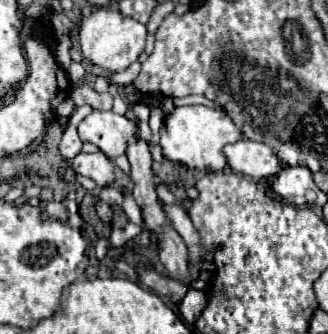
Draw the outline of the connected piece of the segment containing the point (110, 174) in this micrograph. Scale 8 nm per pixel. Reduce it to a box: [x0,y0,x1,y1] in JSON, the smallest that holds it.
[72,152,116,188]

